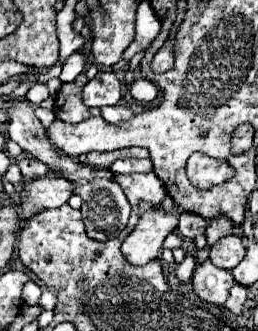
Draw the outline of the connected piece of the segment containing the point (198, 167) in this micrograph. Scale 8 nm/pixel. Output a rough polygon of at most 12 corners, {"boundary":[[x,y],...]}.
{"boundary":[[191,154],[187,178],[211,188],[233,176],[225,160]]}

